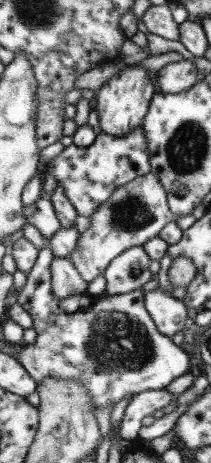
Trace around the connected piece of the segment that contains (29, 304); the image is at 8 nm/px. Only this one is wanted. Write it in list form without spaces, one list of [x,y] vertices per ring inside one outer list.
[[[42,195],[36,202],[24,208],[24,214],[28,219],[27,223],[35,226],[47,241],[44,248],[40,249],[34,268],[27,274],[26,284],[17,296],[17,303],[32,315],[33,328],[38,335],[32,345],[16,345],[21,349],[17,359],[35,379],[35,382],[41,384],[47,378],[79,380],[88,389],[95,408],[101,409],[147,390],[166,389],[179,377],[189,374],[193,367],[192,353],[184,351],[175,338],[158,332],[156,321],[147,309],[143,290],[138,289],[118,296],[85,293],[78,301],[78,308],[69,313],[69,299],[59,299],[52,290],[50,265],[54,258],[54,251],[50,247],[50,239],[62,228],[54,203],[50,197]]]

